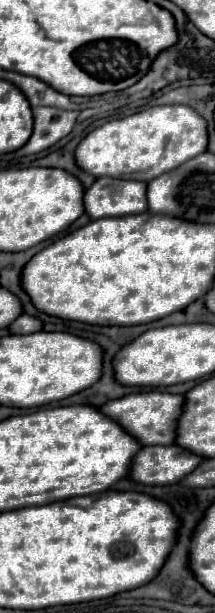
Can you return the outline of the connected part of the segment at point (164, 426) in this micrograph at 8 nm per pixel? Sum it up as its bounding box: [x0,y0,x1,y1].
[99,391,181,445]

